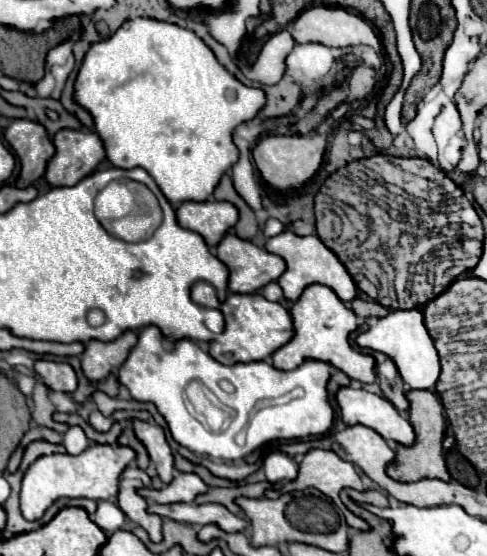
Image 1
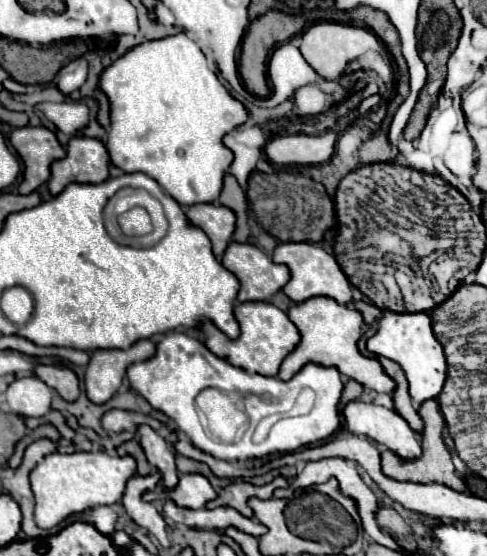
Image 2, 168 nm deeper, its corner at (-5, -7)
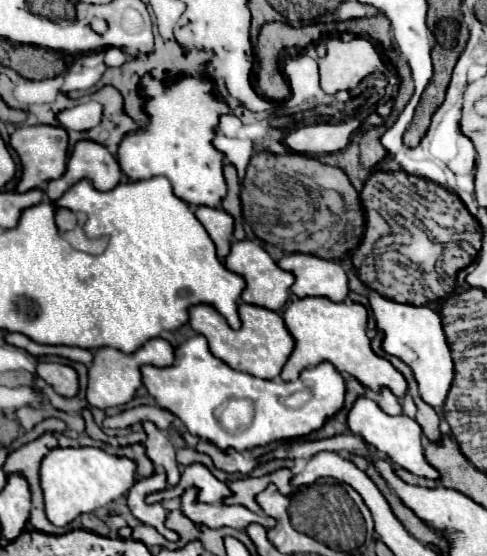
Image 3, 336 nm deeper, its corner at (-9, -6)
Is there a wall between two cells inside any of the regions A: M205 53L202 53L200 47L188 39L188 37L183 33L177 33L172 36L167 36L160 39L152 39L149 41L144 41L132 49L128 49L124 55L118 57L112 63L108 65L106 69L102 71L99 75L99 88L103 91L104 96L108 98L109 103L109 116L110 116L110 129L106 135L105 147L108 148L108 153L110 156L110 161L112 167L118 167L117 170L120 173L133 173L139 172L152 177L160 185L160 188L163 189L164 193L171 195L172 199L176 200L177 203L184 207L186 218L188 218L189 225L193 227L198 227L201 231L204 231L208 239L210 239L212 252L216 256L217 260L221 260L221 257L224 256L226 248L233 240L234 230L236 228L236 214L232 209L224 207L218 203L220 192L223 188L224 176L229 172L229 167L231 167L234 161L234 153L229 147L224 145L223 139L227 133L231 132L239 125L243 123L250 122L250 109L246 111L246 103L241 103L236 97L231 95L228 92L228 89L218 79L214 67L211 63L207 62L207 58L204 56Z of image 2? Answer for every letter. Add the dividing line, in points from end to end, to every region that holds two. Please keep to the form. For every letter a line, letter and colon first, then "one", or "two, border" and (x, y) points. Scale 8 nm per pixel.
A: two, border (217, 202), (191, 204), (184, 208)

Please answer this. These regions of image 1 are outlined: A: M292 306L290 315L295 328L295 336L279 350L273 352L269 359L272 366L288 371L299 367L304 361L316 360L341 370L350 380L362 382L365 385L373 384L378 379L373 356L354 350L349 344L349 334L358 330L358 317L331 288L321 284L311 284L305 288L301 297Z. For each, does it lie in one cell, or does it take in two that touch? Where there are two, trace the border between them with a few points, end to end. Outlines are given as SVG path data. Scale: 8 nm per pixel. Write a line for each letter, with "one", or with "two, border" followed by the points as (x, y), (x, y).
A: one

